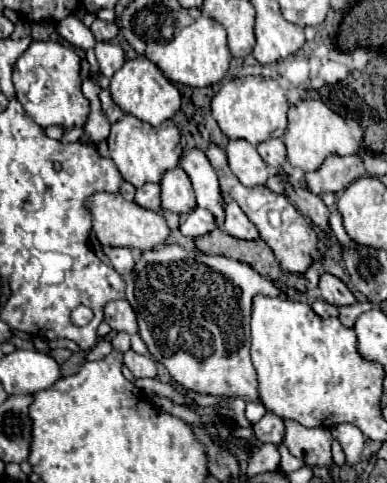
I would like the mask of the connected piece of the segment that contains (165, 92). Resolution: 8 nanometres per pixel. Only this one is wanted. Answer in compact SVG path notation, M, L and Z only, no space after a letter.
M144 56L124 62L124 66L112 76L110 92L112 92L114 102L126 114L132 114L138 120L144 120L152 126L160 126L162 122L170 120L180 110L180 104L182 104L178 88L162 74L162 70L154 62L150 62Z

